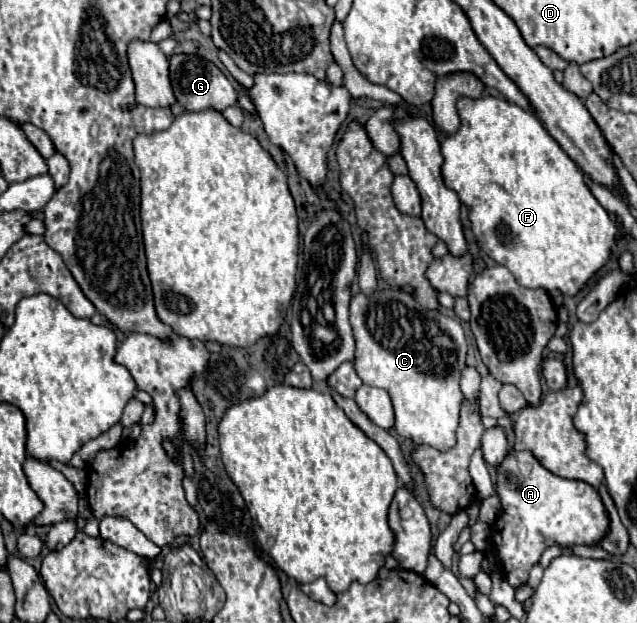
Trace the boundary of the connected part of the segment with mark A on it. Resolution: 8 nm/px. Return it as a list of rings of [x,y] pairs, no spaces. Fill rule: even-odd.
[[[512,449],[504,457],[496,467],[496,493],[502,513],[492,523],[492,543],[502,571],[514,589],[526,585],[530,569],[540,561],[546,547],[560,545],[566,549],[572,545],[590,545],[606,529],[606,509],[602,509],[598,491],[584,481],[550,473],[530,451]]]

